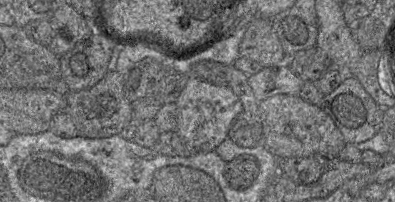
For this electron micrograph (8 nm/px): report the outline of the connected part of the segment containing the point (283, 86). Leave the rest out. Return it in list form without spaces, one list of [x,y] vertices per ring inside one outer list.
[[[287,62],[264,67],[254,75],[248,76],[248,83],[258,102],[271,96],[286,94],[299,96],[304,81],[290,70]]]

